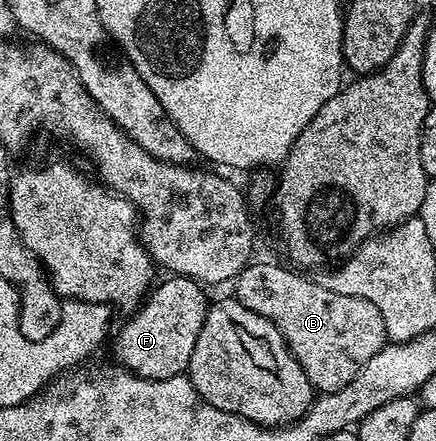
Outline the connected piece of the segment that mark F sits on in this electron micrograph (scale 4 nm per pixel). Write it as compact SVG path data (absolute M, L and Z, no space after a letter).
M173 275L156 284L146 300L128 316L113 343L113 355L126 371L136 373L140 379L166 379L184 375L189 370L199 329L209 312L210 300L205 299L206 288L194 279Z

